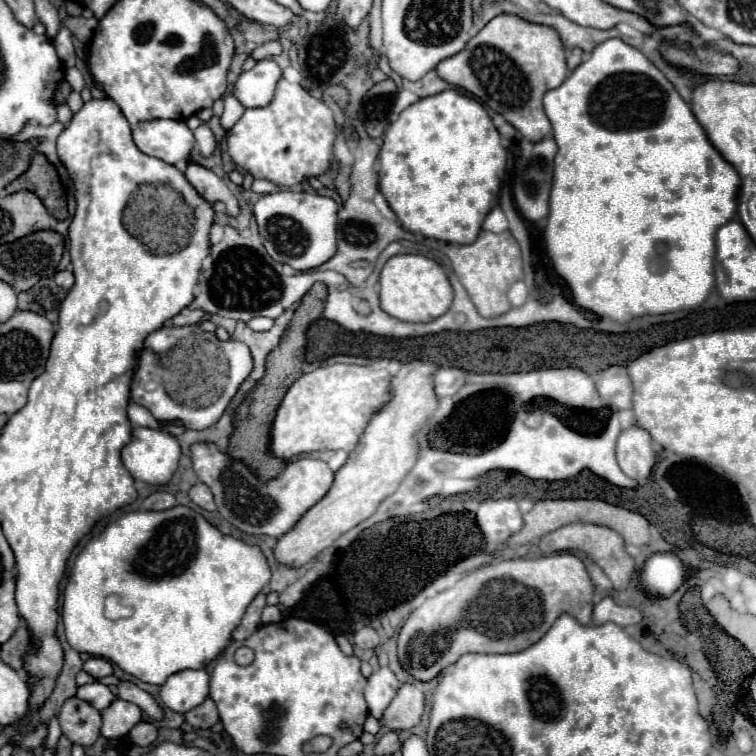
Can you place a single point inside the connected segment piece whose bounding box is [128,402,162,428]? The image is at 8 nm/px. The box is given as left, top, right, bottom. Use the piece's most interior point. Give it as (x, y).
(138, 416)

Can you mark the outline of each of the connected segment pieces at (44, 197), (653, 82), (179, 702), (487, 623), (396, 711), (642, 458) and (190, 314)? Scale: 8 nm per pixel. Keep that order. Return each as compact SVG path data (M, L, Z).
M34 154L30 168L14 182L10 182L4 188L4 194L16 194L28 190L36 194L46 210L56 218L56 220L66 220L68 218L68 208L66 208L66 196L60 186L58 174L52 164L46 162L46 156Z
M610 38L598 44L558 88L550 90L544 96L544 112L552 124L554 140L558 144L550 190L550 214L544 228L544 240L554 270L566 280L572 290L574 304L620 324L628 324L640 316L656 316L700 306L714 286L714 232L718 232L722 224L728 224L736 216L740 176L738 172L734 172L734 168L730 168L730 164L726 164L726 160L722 160L718 150L710 144L704 128L698 124L692 110L666 80L666 76L642 52L628 46L620 38Z
M182 670L172 674L160 688L160 700L174 712L188 712L208 698L208 672Z
M568 552L544 558L532 558L532 560L518 558L518 560L492 562L460 578L454 588L444 590L434 598L428 598L420 608L416 608L410 614L398 636L398 660L402 668L408 674L412 674L416 680L430 682L446 666L454 664L462 654L468 652L482 652L482 654L522 652L532 644L536 644L562 614L570 614L580 624L590 624L592 592L594 588L586 574L584 562Z
M412 684L400 686L396 698L384 712L384 724L390 730L408 730L420 724L424 714L424 692Z
M630 426L618 438L616 460L622 472L634 480L646 480L654 466L654 450L650 434L638 426Z
M182 310L178 316L174 316L172 320L170 320L170 324L174 326L174 328L180 328L180 326L192 326L192 324L198 324L200 320L202 320L202 316L204 316L204 312L198 312L198 310Z

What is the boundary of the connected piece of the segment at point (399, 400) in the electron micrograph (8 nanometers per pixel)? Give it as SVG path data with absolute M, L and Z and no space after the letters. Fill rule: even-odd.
M408 362L390 382L390 402L384 404L368 422L360 436L358 446L350 452L346 464L336 472L332 488L328 494L316 502L292 530L278 538L272 552L276 562L284 566L300 568L316 558L322 550L332 546L332 542L342 536L342 532L352 530L366 518L370 518L378 504L388 498L402 478L410 472L416 462L416 432L426 424L438 406L438 398L432 386L432 374L436 366L432 362Z

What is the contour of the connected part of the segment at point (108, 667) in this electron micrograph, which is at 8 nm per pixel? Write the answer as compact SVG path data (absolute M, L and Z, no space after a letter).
M90 658L90 660L84 662L84 670L92 678L100 680L100 678L106 678L106 676L112 674L112 664L108 660L104 660L104 658Z

